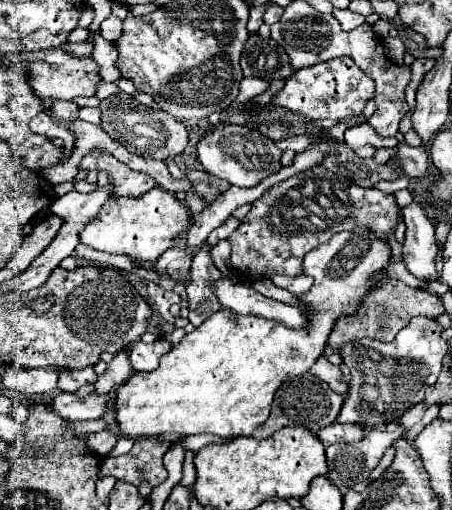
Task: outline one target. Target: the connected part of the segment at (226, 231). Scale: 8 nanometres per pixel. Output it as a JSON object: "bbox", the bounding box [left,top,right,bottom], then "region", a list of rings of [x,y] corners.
{"bbox":[206,217,240,247],"region":[[[230,217],[230,221],[226,221],[224,225],[220,225],[218,229],[214,229],[214,231],[208,235],[208,239],[206,239],[208,245],[214,247],[220,239],[228,239],[228,237],[238,229],[238,227],[240,227],[240,221],[238,221],[236,217]]]}

